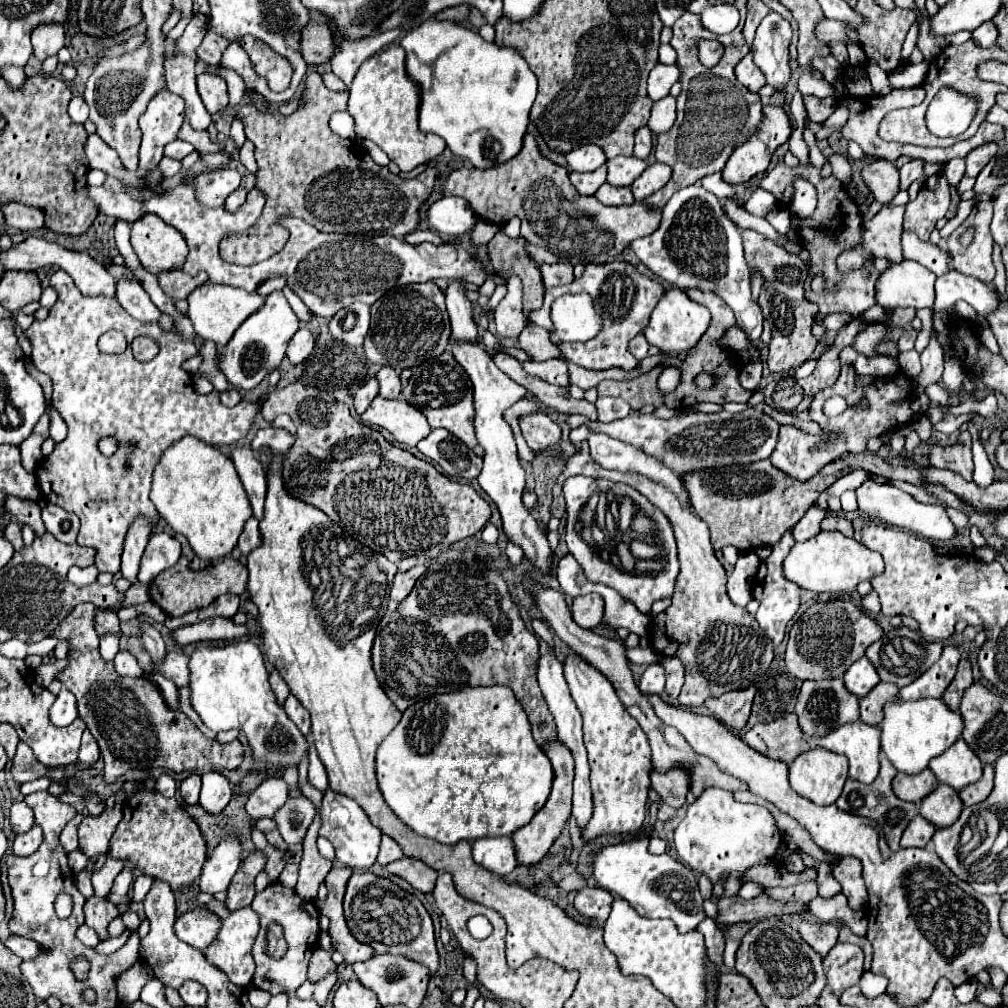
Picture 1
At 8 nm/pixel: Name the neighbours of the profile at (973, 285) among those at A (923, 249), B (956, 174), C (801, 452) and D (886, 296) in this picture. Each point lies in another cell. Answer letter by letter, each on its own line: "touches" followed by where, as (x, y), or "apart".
A: touches (944, 272)
B: apart
C: apart
D: touches (934, 292)

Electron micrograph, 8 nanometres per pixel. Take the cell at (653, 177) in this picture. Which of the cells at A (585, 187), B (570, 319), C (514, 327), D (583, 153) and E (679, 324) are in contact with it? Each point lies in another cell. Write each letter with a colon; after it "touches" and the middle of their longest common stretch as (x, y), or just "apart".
A: apart
B: apart
C: apart
D: apart
E: apart

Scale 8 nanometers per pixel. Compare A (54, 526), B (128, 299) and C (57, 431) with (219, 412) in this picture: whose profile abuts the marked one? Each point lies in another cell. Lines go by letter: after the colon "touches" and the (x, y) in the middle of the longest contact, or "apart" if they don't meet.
A: touches (68, 511)
B: touches (131, 315)
C: touches (63, 422)

